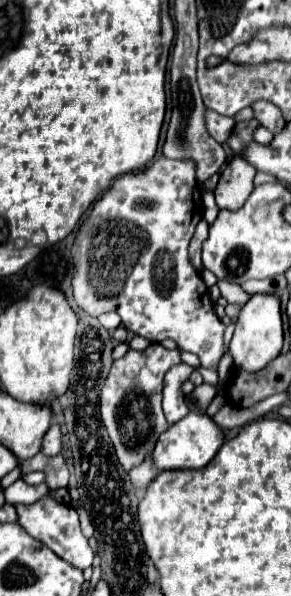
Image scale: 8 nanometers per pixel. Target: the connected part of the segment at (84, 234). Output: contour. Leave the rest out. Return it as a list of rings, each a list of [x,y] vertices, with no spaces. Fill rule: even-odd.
[[[159,156],[147,168],[135,174],[119,176],[95,202],[91,214],[83,220],[77,232],[71,248],[75,268],[73,294],[79,308],[83,308],[87,314],[99,316],[103,312],[117,312],[129,332],[139,334],[149,342],[163,342],[165,338],[171,338],[177,342],[179,350],[197,354],[203,368],[217,372],[225,346],[225,326],[215,314],[203,278],[193,270],[187,256],[189,240],[193,238],[195,226],[203,214],[203,202],[195,174],[197,168],[193,160],[171,160]]]

